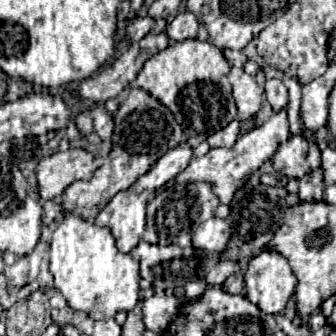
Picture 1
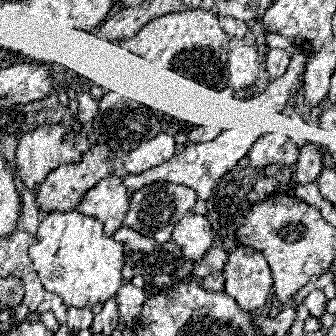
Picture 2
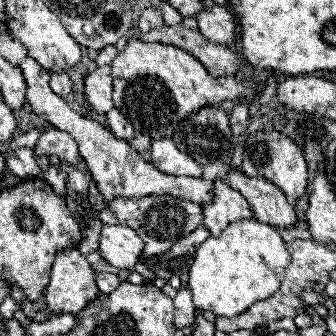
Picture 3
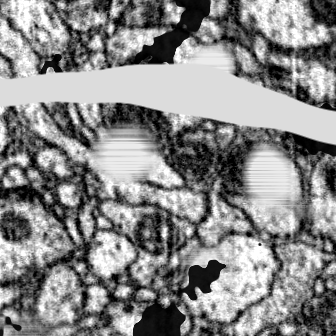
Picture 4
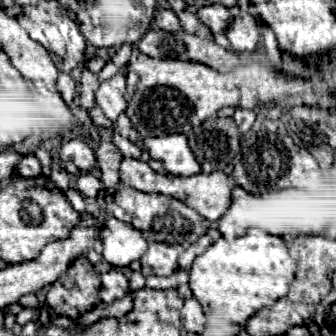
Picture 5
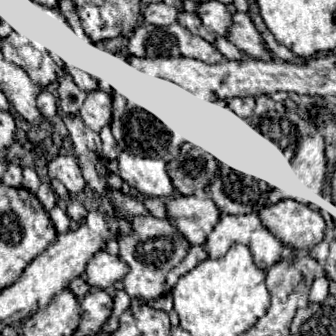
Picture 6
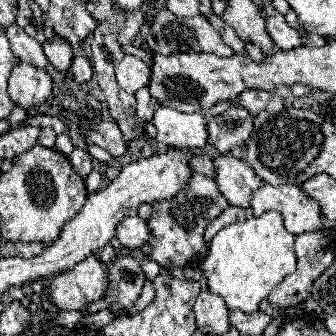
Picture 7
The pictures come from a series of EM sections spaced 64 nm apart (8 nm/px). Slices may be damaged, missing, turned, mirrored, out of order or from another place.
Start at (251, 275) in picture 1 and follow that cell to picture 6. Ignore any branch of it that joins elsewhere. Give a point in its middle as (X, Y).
(60, 319)

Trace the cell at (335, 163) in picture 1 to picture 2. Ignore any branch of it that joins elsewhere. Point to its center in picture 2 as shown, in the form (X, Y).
(307, 166)

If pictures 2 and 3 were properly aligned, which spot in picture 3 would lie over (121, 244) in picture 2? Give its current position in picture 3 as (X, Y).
(196, 248)

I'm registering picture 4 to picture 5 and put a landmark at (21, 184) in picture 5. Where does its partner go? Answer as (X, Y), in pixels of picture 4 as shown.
(2, 193)

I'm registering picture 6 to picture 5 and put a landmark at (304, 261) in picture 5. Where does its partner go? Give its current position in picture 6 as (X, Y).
(283, 279)

